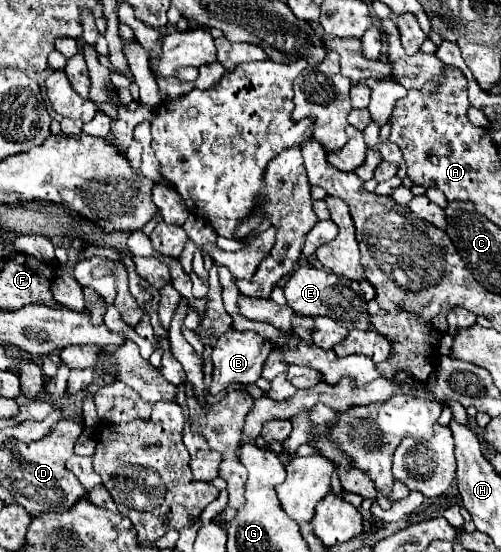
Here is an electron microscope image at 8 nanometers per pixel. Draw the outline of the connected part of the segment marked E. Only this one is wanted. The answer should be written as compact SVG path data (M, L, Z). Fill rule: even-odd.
M298 266L298 270L290 276L290 280L284 286L284 294L288 300L288 306L296 310L298 314L306 316L328 316L328 318L338 318L348 330L360 328L368 330L370 328L370 314L366 300L362 296L360 284L358 282L338 282L342 278L336 278L336 274L328 274L324 270L316 270L310 266Z

